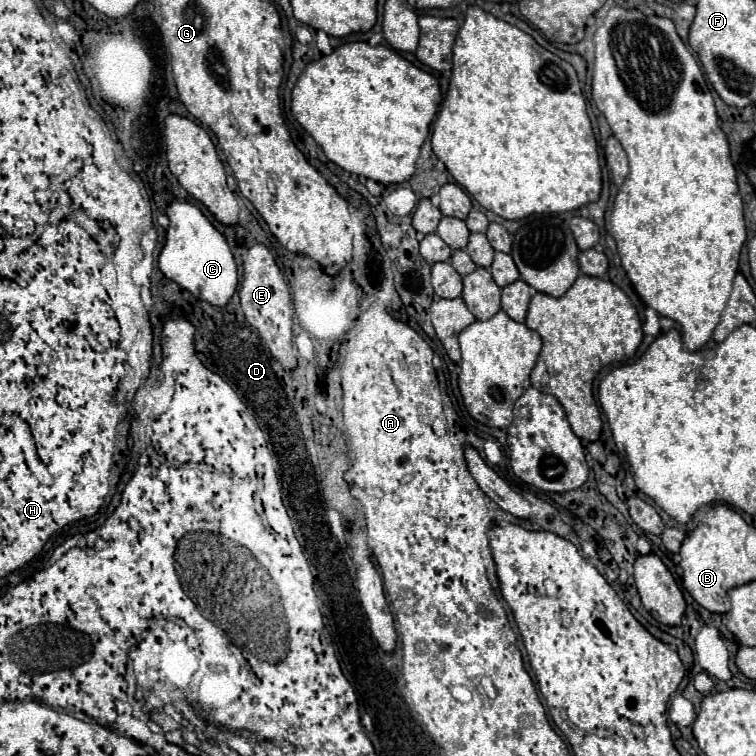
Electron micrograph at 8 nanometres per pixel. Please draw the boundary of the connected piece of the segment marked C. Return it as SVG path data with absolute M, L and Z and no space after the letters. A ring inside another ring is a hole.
M183 200L173 202L167 208L167 214L171 218L171 226L167 230L167 244L157 260L159 270L167 280L191 292L195 298L223 308L239 286L237 266L227 240L223 238L223 234L217 232L217 228L195 204Z

